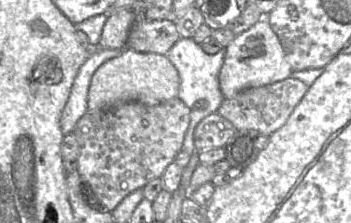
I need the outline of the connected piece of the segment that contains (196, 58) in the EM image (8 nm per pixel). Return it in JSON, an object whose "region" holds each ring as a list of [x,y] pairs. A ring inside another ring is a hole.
{"region":[[[179,38],[178,41],[165,54],[178,72],[180,85],[178,98],[190,109],[190,123],[184,137],[181,151],[195,154],[194,131],[198,123],[210,114],[216,113],[224,97],[219,88],[219,72],[224,62],[226,48],[213,55],[206,54],[201,46],[196,44],[193,39]],[[204,100],[207,102],[207,108],[195,109],[195,104]]]}

